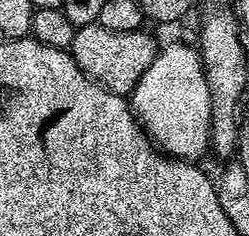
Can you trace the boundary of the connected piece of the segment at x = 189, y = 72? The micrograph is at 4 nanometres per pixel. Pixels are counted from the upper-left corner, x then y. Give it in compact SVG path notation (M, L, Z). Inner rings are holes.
M170 44L144 70L132 93L132 107L147 136L167 156L197 161L202 151L210 148L212 98L202 69L202 53L197 47Z

